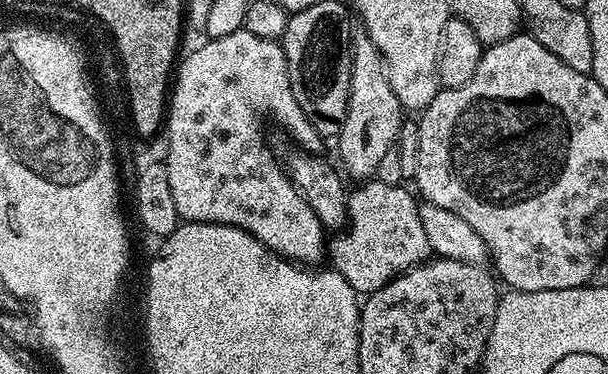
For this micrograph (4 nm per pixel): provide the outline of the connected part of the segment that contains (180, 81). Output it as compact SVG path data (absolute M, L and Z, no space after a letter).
M243 28L231 32L231 36L219 36L218 38L210 38L202 41L202 46L197 46L189 55L180 59L179 65L175 70L175 77L171 82L171 93L167 98L167 130L169 126L169 151L163 155L163 161L168 168L168 180L171 185L171 196L174 197L175 208L178 217L182 221L189 222L213 222L221 223L224 226L239 227L243 232L247 232L251 236L255 236L255 240L259 240L259 244L263 244L271 252L275 252L280 258L288 258L290 262L298 264L317 264L320 258L324 259L327 254L327 231L322 226L319 216L315 216L313 209L307 204L307 200L301 194L297 193L297 187L293 185L288 174L284 171L284 167L275 159L271 151L265 147L265 134L261 131L261 117L264 114L273 114L273 118L277 122L285 125L285 130L294 138L296 145L300 149L310 152L320 151L323 136L311 124L311 120L307 120L307 116L303 112L303 108L299 108L299 104L295 100L295 92L291 88L291 80L289 79L289 69L287 68L287 60L285 59L285 47L281 42L272 42L271 40L259 40L259 36L251 36L251 32L247 32Z

